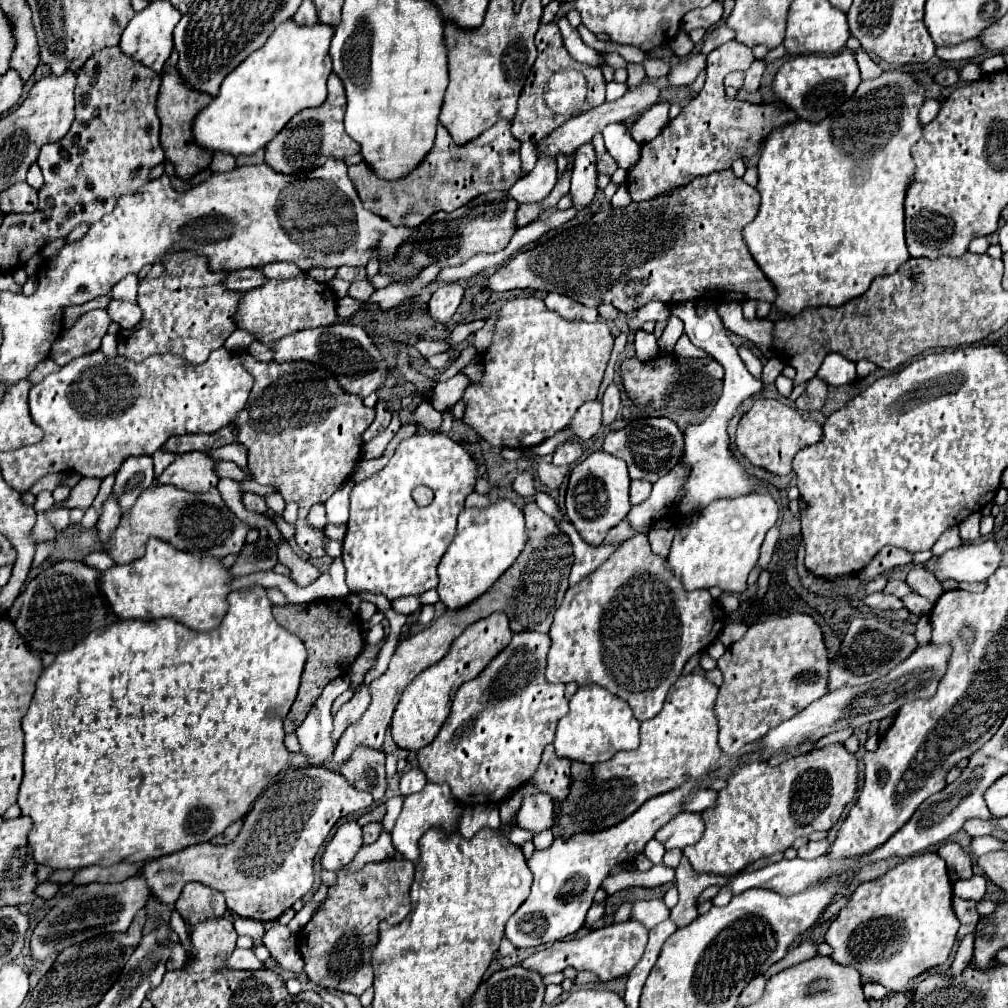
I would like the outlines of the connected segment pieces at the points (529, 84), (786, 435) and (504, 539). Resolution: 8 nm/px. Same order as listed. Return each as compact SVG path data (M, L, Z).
M557 22L541 24L535 36L535 44L539 50L539 56L527 76L527 82L523 86L523 92L519 96L517 112L513 118L511 132L517 140L525 142L539 142L549 132L553 132L557 126L567 122L571 116L591 110L605 102L605 78L599 68L579 64L573 60L563 44L563 38L559 34Z
M759 398L753 402L751 410L741 418L739 426L737 426L737 448L741 454L745 454L749 458L751 464L761 466L773 474L785 476L791 472L791 462L793 456L805 448L815 444L823 434L821 434L821 426L817 422L807 422L801 418L801 414L781 402L781 400L769 400L769 398Z
M501 498L485 508L465 508L459 514L457 534L439 562L439 598L441 602L457 610L479 598L493 582L515 562L523 544L527 542L523 512L507 498Z

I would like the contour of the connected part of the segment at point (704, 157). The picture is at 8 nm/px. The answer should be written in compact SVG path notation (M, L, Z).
M731 40L707 54L706 80L697 98L693 98L677 118L673 118L657 138L641 144L639 162L627 172L627 190L635 202L665 194L671 188L687 184L695 176L707 176L731 166L735 158L749 158L773 128L797 120L789 110L779 110L773 104L751 104L731 100L723 92L723 78L734 70L746 71L755 56L751 48Z

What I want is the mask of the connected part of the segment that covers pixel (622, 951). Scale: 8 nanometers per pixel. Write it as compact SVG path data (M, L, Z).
M629 920L629 922L603 926L599 930L589 932L587 936L575 938L575 940L555 942L553 948L547 948L547 950L541 950L541 952L529 956L527 960L521 962L521 966L537 972L541 976L551 974L551 972L561 972L563 968L573 966L575 970L589 970L599 980L607 982L607 980L613 980L617 976L631 972L635 968L635 964L641 960L645 944L647 944L647 930L639 922Z

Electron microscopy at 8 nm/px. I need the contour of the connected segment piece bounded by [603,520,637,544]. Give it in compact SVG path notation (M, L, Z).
M623 520L621 524L617 524L615 528L611 528L611 530L605 534L603 544L621 544L623 540L631 538L635 532L637 532L637 530L631 530L629 524L627 524L627 520Z

